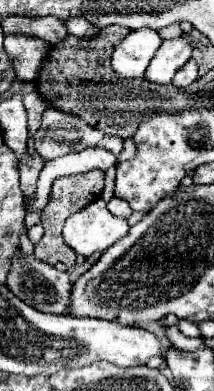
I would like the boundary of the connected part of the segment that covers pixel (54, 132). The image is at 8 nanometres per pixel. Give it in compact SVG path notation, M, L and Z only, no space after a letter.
M46 108L44 116L42 116L42 128L34 136L34 148L44 160L52 160L52 158L58 158L64 154L80 152L80 150L90 148L90 146L102 146L102 148L106 148L118 156L122 152L122 138L104 134L104 132L92 128L90 124L86 124L82 118L60 112L58 108Z

